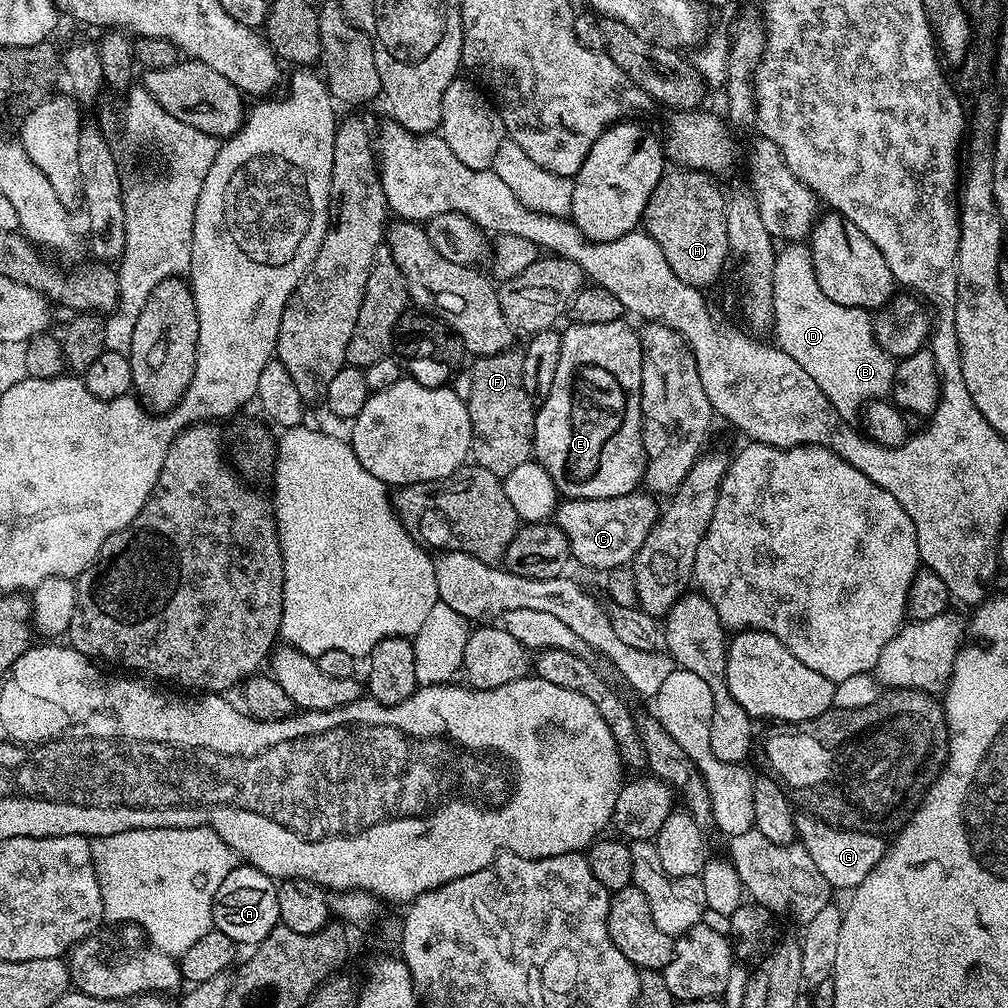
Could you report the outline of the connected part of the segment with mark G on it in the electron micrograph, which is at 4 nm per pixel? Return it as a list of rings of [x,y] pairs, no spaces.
[[[811,814],[795,817],[795,835],[799,843],[804,845],[807,854],[814,858],[818,871],[826,878],[834,890],[848,888],[854,890],[882,862],[886,851],[886,840],[882,836],[871,836],[865,832],[846,832],[842,828],[833,828],[824,820]]]

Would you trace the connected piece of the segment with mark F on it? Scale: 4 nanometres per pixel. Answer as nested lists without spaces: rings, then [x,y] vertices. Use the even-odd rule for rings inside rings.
[[[509,350],[473,359],[471,364],[472,381],[466,391],[472,423],[470,456],[475,463],[503,478],[510,474],[510,470],[522,466],[534,456],[532,443],[537,405],[532,393],[526,390],[522,378],[524,357],[519,351]]]

